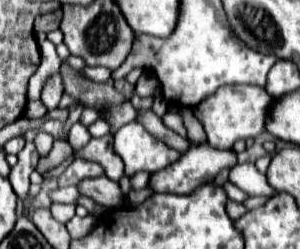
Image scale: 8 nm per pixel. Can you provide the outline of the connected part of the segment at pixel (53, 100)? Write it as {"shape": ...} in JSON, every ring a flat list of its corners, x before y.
{"shape":[[56,72,56,74,52,74,52,76,44,82,44,86,42,86,42,102,44,102,44,106,46,106,48,110,58,108,58,102,60,102,60,98,62,98,62,94,64,94,62,74]]}

